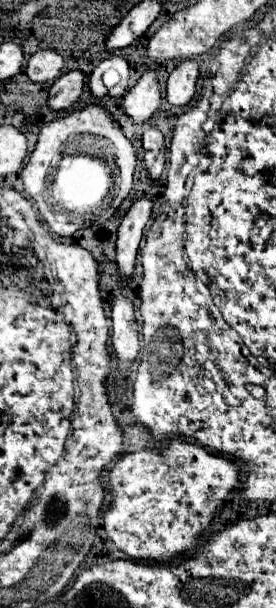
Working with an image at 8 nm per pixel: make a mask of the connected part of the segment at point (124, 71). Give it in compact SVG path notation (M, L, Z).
M109 56L89 76L89 90L93 98L121 98L129 86L129 64L121 56Z

